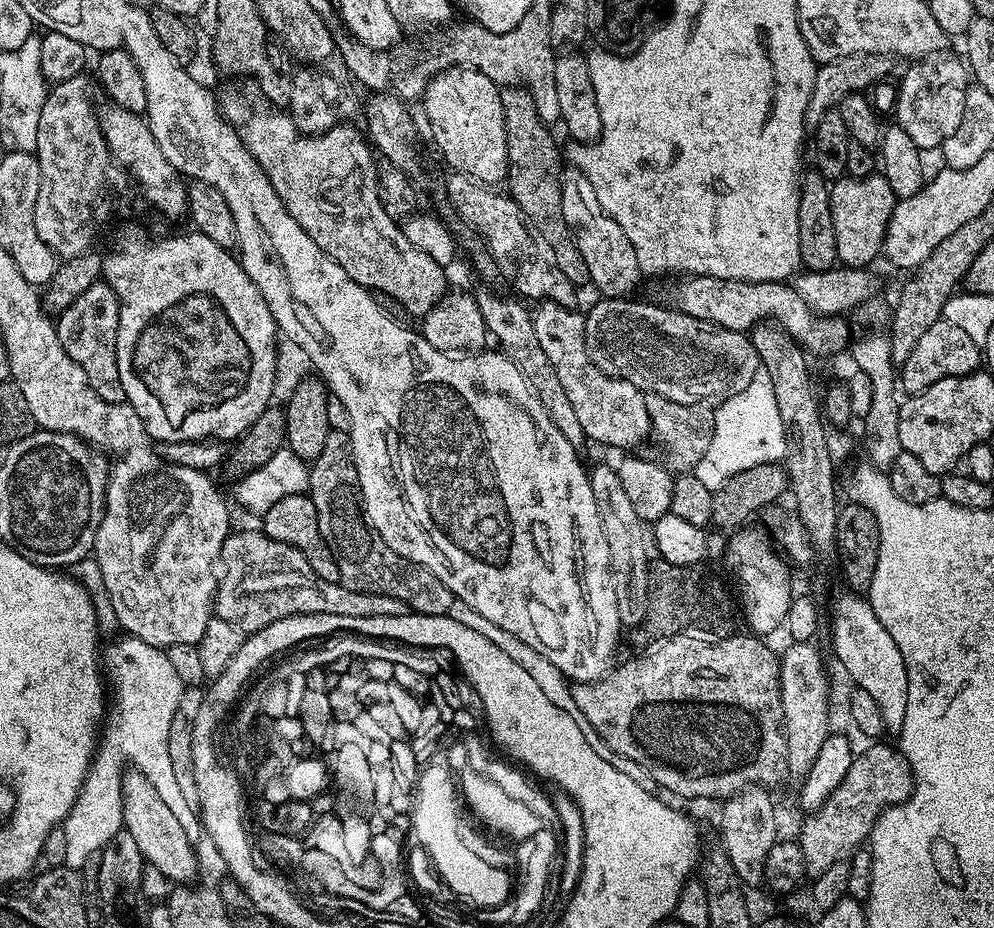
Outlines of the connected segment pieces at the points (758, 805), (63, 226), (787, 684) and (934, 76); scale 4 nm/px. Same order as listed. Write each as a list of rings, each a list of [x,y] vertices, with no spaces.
[[[765,787],[747,789],[743,794],[729,797],[723,803],[720,816],[720,836],[722,850],[730,858],[735,873],[747,887],[760,886],[763,883],[766,855],[772,845],[780,838],[774,804]]]
[[[81,74],[53,83],[47,89],[38,121],[35,153],[40,163],[40,185],[38,202],[34,202],[34,228],[42,242],[60,258],[89,251],[96,235],[134,192],[133,181],[113,160],[104,140],[97,105],[92,105],[93,81],[86,77]]]
[[[792,642],[789,643],[789,648],[785,652],[779,653],[780,658],[780,693],[782,694],[782,714],[784,715],[784,735],[788,738],[788,776],[791,779],[796,779],[796,782],[803,781],[812,765],[814,765],[814,758],[818,755],[818,750],[822,747],[822,742],[826,741],[829,736],[830,727],[828,727],[828,672],[824,669],[824,660],[820,657],[820,652],[815,648],[815,643],[812,642]]]
[[[951,51],[935,52],[932,56],[909,63],[904,77],[898,80],[895,123],[910,134],[919,148],[938,148],[962,122],[966,110],[966,94],[970,87],[970,72],[965,61],[951,56]]]

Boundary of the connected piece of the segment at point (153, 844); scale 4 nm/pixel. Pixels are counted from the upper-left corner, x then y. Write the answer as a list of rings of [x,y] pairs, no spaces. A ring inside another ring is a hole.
[[[125,771],[122,782],[122,814],[124,815],[123,831],[134,837],[138,850],[142,850],[145,861],[156,867],[171,882],[184,886],[196,876],[197,845],[186,838],[173,812],[158,798],[158,790],[141,772]]]

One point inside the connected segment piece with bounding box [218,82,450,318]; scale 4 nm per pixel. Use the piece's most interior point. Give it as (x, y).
(329, 182)

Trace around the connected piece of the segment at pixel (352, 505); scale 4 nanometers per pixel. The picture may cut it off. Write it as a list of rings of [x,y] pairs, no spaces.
[[[331,432],[326,438],[322,454],[311,461],[308,474],[308,492],[318,510],[318,530],[322,530],[325,542],[332,548],[338,562],[339,583],[350,590],[386,594],[406,602],[414,612],[427,616],[446,616],[453,602],[452,591],[430,570],[402,558],[377,532],[368,527],[360,502],[358,470],[352,457],[352,438],[347,432]]]

